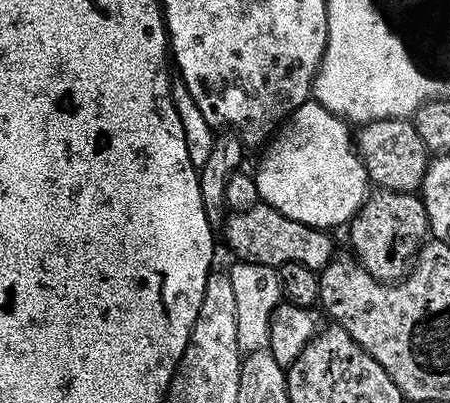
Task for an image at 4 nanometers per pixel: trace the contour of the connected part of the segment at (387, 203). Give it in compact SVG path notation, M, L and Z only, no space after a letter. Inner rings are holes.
M379 192L368 201L350 223L352 250L365 261L369 270L385 272L389 268L387 258L375 258L391 254L391 249L402 238L424 238L430 231L428 212L424 199L411 194Z

